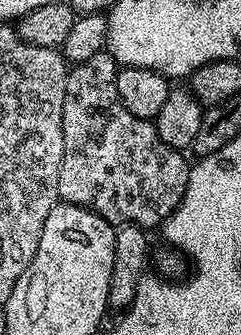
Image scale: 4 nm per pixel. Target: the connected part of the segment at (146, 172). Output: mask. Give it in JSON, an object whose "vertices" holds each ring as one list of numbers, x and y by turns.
{"vertices":[[108,52,98,53,90,60,71,65,66,76,62,131,64,132,64,156,60,160,58,197,63,203,91,210,105,222,119,226,141,226,150,232,161,227,170,213,180,204,188,188,191,163,181,150,173,150,160,140,153,121,132,116,116,92,116,76,119,65]]}

